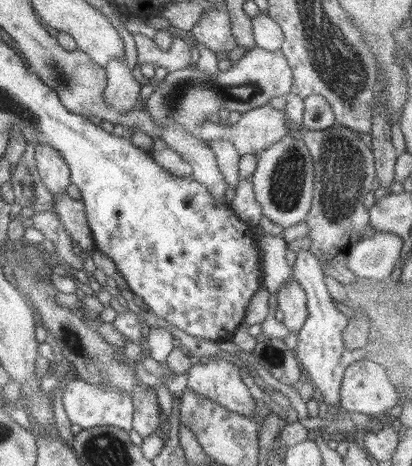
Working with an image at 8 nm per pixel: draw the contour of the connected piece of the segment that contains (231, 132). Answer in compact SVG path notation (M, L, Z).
M270 103L251 109L244 112L240 120L230 126L223 126L206 120L202 122L194 131L194 135L199 137L201 142L209 145L210 141L214 139L227 139L228 142L233 143L236 151L240 155L245 153L255 153L256 155L262 153L267 147L278 143L287 133L286 115L282 110L275 109Z

